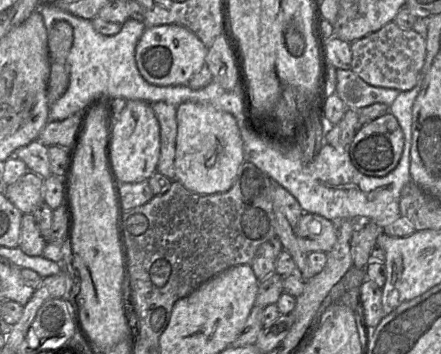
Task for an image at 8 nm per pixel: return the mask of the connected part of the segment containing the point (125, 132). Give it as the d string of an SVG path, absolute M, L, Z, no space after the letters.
M128 100L114 123L111 160L120 183L140 183L157 172L160 157L160 125L150 105L143 100Z

